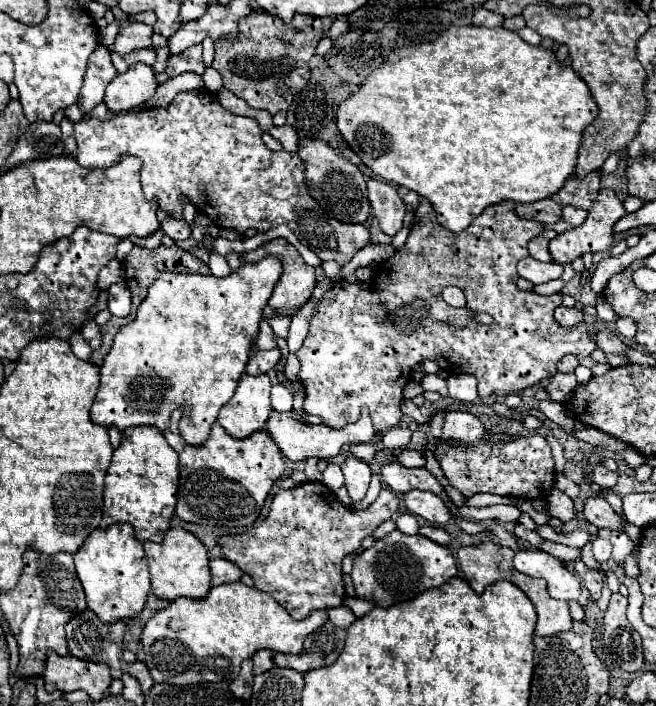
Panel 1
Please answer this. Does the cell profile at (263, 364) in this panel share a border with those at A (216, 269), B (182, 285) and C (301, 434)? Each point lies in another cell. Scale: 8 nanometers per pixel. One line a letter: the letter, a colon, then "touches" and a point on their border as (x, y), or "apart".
A: apart
B: touches (247, 363)
C: apart

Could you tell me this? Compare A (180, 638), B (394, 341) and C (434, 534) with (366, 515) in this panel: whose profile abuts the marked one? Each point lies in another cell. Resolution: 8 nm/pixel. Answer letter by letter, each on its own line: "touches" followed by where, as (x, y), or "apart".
A: touches (286, 608)
B: apart
C: apart

